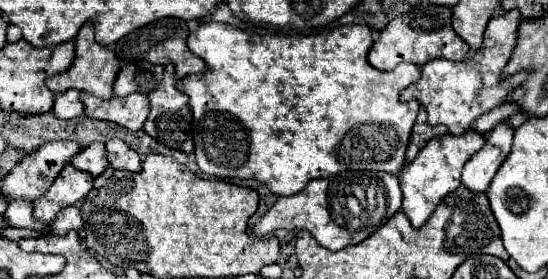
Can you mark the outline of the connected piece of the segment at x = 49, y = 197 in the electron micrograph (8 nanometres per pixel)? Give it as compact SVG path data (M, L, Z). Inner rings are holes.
M65 165L49 191L33 201L33 217L43 223L51 223L63 207L83 201L91 187L93 177L89 173L79 171L73 165Z

